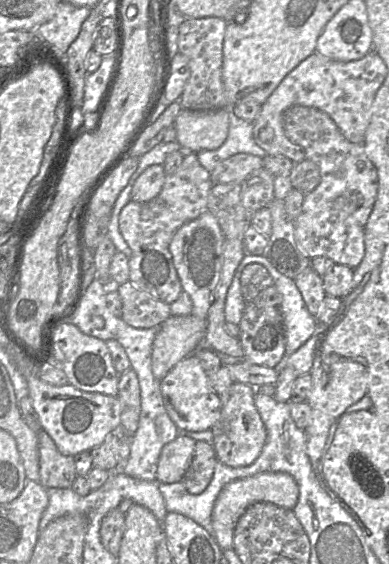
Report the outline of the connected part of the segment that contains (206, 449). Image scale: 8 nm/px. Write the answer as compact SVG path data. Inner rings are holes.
M196 441L191 465L182 479L190 494L197 495L206 489L213 477L217 461L212 444Z

